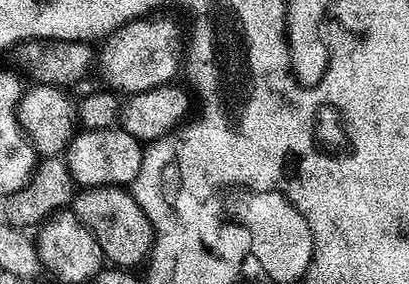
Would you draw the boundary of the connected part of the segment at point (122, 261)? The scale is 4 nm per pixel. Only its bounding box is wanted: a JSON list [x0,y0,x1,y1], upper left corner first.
[72,186,154,268]

